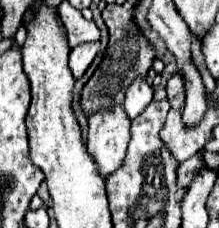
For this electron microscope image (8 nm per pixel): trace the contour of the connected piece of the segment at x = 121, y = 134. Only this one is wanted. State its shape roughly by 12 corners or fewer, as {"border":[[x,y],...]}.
{"border":[[120,105],[88,119],[88,149],[102,177],[116,171],[130,143]]}

